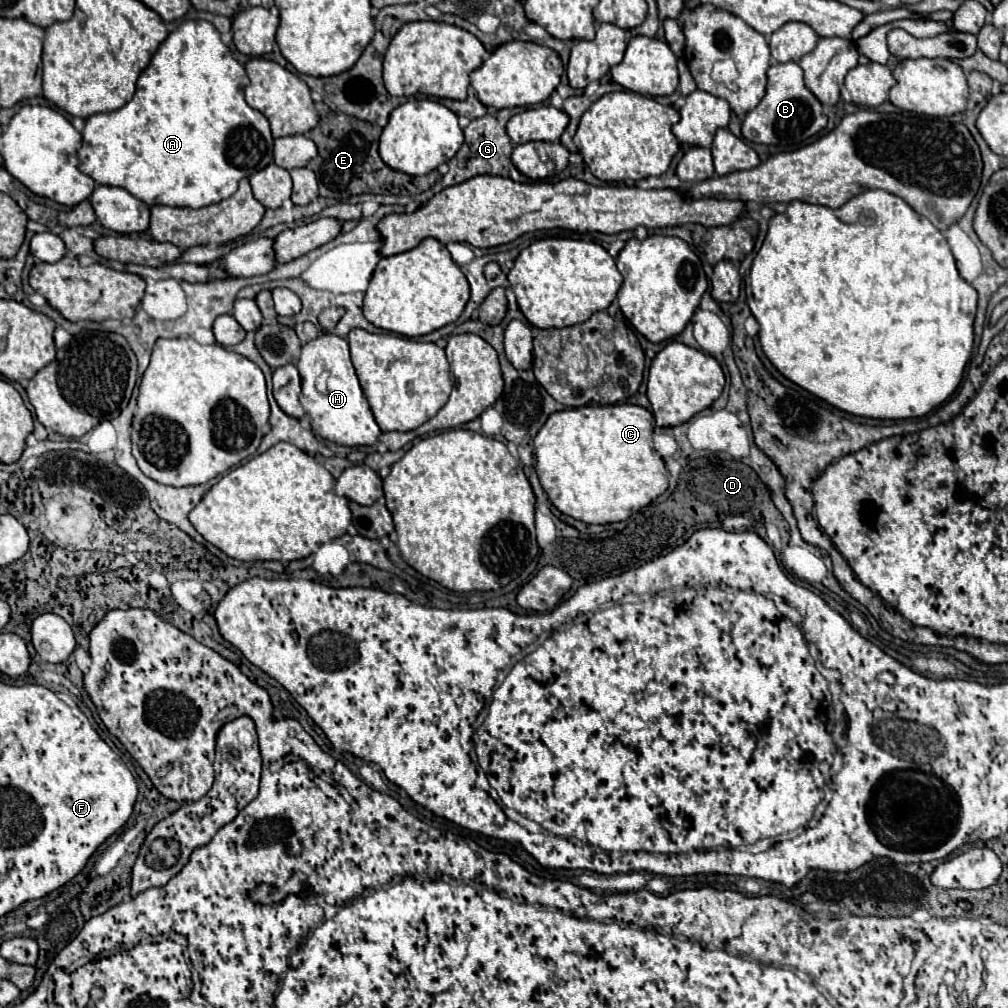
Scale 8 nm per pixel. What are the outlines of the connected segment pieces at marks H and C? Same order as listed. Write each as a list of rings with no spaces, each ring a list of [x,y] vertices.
[[[324,332],[318,338],[310,340],[306,346],[302,346],[298,372],[302,378],[302,392],[299,399],[306,414],[310,417],[312,432],[316,436],[342,444],[342,446],[376,444],[382,430],[378,428],[374,414],[368,406],[368,400],[358,384],[355,368],[350,362],[346,338]]]
[[[634,404],[582,406],[554,412],[534,438],[534,469],[550,502],[566,516],[586,524],[612,524],[656,500],[668,488],[666,466],[652,448],[654,416]]]

